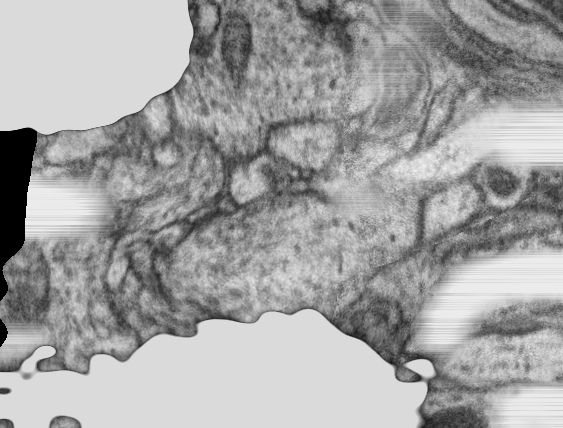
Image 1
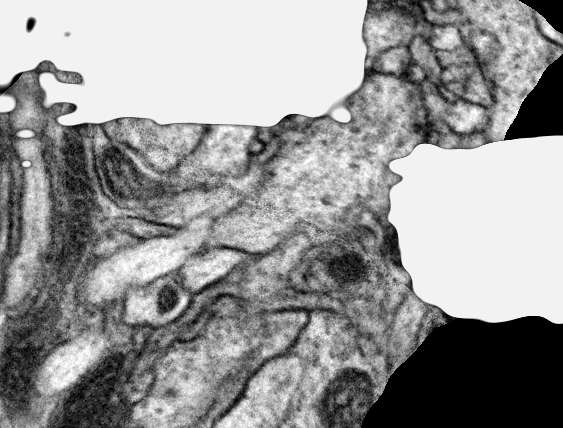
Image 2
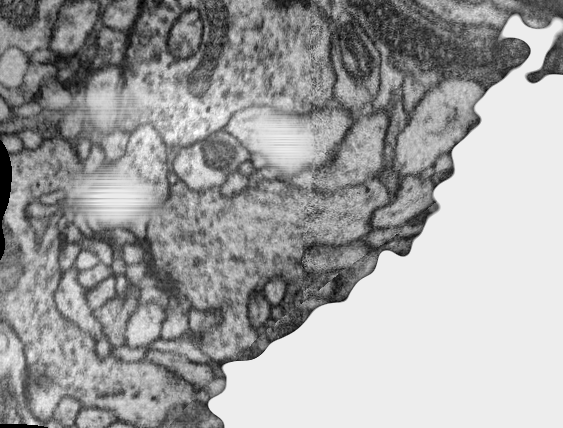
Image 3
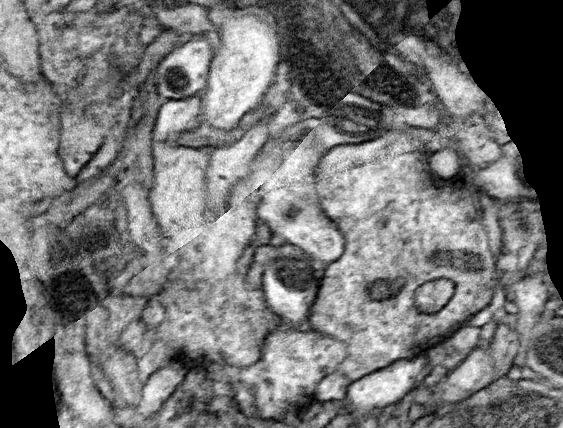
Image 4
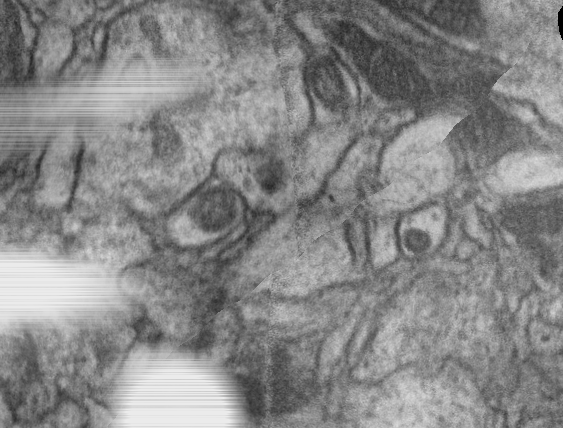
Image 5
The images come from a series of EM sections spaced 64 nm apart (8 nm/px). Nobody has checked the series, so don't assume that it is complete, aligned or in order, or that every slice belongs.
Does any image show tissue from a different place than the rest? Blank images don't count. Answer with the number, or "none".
none

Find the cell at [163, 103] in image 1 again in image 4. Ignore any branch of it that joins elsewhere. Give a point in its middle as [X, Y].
[381, 388]

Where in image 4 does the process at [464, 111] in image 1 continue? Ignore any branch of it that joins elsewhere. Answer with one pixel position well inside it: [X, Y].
[275, 98]

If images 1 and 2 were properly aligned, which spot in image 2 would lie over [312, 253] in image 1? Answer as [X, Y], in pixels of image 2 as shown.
[333, 180]

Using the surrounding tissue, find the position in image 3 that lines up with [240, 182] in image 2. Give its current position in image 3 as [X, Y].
[303, 178]

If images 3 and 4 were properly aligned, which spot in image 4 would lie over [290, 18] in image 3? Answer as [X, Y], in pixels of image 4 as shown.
[410, 178]

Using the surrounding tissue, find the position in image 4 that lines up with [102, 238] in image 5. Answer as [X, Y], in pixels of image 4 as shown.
[302, 367]

